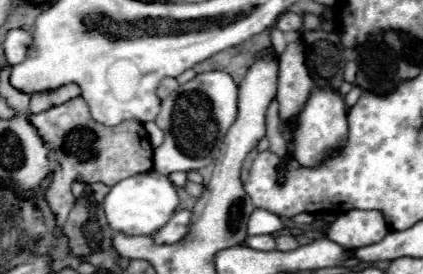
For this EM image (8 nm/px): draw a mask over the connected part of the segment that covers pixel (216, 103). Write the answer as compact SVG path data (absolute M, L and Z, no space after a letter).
M211 70L197 74L161 100L155 122L165 132L165 140L155 150L155 170L169 176L171 172L189 172L209 166L217 158L229 126L237 118L237 92L239 88L231 74Z

